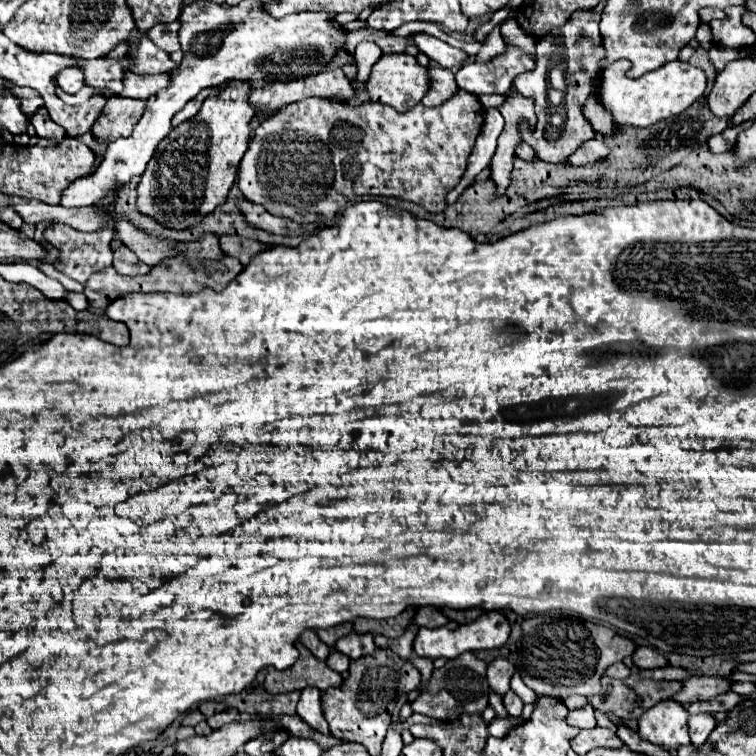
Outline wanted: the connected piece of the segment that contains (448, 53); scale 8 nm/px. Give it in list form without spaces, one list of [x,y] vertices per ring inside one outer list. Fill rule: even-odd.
[[[417,33],[415,35],[415,43],[419,47],[421,53],[425,53],[431,61],[439,63],[441,67],[453,67],[453,65],[461,65],[467,61],[467,53],[457,49],[457,47],[451,47],[449,43],[437,39],[437,37],[431,37],[427,33]]]

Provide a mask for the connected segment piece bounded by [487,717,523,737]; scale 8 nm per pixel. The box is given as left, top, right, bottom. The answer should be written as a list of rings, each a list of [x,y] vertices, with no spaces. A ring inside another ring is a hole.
[[[509,717],[509,719],[493,719],[491,723],[489,723],[489,735],[493,735],[493,737],[503,737],[511,727],[515,727],[515,725],[519,725],[519,721],[523,721],[521,717]]]

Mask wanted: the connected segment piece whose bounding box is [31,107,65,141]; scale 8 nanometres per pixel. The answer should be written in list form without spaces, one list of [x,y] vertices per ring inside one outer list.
[[[45,107],[37,109],[37,113],[31,115],[31,123],[39,137],[55,137],[55,141],[59,141],[59,137],[65,137],[65,129],[49,117]]]

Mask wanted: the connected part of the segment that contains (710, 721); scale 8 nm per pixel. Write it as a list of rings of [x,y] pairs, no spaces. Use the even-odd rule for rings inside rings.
[[[699,713],[689,717],[689,733],[691,733],[691,743],[693,745],[703,745],[707,741],[711,729],[715,727],[715,715],[713,713]]]

